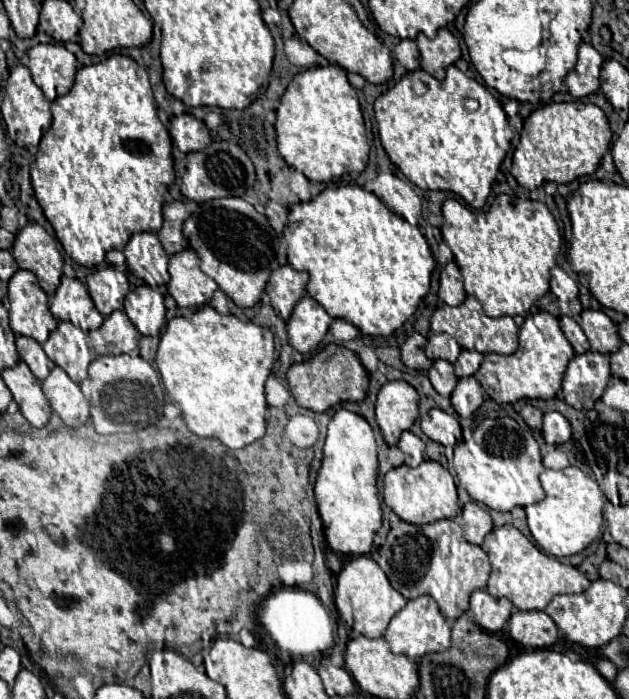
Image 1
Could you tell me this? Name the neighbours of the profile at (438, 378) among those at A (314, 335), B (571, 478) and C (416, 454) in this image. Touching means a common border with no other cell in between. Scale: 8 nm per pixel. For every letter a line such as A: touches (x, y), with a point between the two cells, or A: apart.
A: apart
B: apart
C: apart

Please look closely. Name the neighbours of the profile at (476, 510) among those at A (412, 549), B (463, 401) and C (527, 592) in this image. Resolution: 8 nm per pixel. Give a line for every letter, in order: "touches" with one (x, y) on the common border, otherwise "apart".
A: touches (464, 536)
B: apart
C: touches (486, 534)

